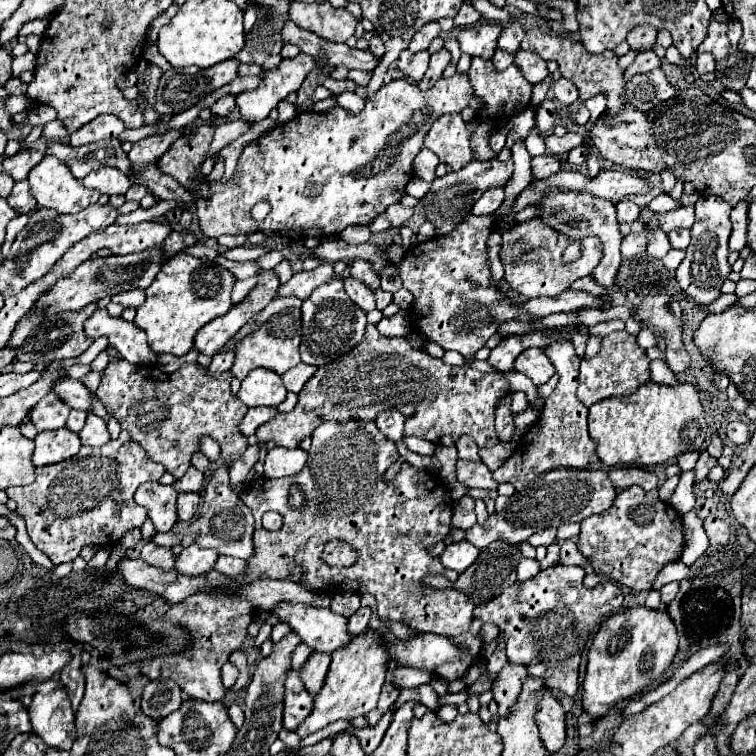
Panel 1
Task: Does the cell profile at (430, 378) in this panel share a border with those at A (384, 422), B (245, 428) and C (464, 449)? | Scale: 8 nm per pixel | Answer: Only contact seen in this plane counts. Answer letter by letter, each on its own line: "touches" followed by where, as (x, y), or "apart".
A: touches (396, 410)
B: touches (265, 422)
C: touches (471, 437)

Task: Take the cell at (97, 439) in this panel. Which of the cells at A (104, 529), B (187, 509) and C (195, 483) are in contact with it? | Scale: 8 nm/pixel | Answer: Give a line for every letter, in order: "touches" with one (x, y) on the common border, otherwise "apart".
A: touches (97, 446)
B: apart
C: apart

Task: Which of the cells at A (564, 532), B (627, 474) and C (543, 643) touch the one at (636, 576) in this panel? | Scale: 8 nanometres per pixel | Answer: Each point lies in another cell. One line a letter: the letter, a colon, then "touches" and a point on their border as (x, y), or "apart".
A: touches (579, 532)
B: touches (638, 486)
C: touches (613, 581)

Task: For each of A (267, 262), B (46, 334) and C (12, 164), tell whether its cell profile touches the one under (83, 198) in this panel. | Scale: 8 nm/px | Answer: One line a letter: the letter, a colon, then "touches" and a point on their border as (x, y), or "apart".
A: apart
B: apart
C: touches (35, 166)

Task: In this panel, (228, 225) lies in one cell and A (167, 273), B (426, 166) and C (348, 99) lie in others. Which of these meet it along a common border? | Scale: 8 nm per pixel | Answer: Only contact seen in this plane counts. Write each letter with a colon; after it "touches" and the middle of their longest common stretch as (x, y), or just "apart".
A: apart
B: touches (413, 162)
C: touches (349, 110)

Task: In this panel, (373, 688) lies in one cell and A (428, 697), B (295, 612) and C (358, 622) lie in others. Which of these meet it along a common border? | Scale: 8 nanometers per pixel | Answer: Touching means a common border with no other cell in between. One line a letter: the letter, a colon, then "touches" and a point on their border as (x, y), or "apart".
A: apart
B: touches (343, 645)
C: touches (361, 632)

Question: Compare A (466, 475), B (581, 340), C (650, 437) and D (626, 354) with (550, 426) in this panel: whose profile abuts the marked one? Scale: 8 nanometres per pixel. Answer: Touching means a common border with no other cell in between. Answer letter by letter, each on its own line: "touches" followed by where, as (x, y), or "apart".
A: touches (493, 478)
B: touches (575, 350)
C: touches (588, 432)
D: touches (577, 386)

